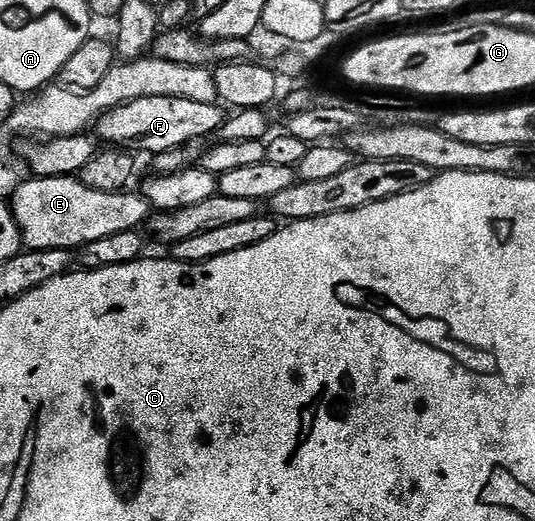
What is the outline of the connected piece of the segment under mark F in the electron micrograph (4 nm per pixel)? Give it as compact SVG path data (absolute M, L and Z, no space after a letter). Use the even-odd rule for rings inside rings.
M139 97L130 103L112 107L96 119L95 135L102 144L116 145L121 149L138 147L155 156L167 149L188 148L188 143L205 139L208 135L209 138L216 136L226 118L226 108L220 102L187 101L187 97Z

